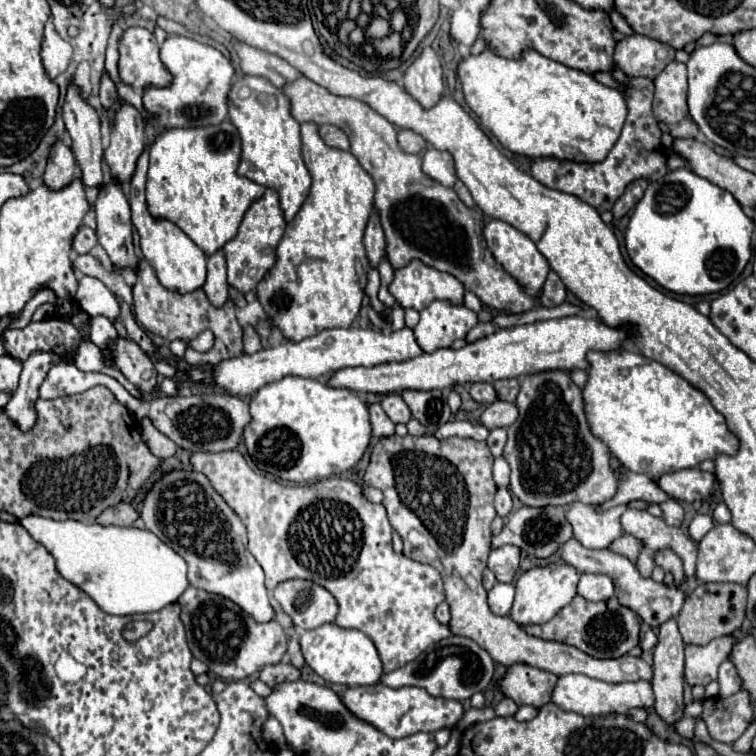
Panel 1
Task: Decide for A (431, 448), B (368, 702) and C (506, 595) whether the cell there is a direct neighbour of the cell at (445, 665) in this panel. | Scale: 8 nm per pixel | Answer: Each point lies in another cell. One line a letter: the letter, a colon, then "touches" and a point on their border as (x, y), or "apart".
A: touches (479, 645)
B: touches (423, 689)
C: apart

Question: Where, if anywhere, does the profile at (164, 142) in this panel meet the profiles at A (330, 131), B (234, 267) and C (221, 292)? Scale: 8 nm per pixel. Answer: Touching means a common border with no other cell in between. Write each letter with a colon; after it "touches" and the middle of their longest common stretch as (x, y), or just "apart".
A: apart
B: touches (242, 219)
C: touches (214, 251)

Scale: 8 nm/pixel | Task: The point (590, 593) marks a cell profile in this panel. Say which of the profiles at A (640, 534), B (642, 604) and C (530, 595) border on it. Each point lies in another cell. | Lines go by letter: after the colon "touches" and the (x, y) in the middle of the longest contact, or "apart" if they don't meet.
A: apart
B: touches (603, 574)
C: touches (577, 583)

